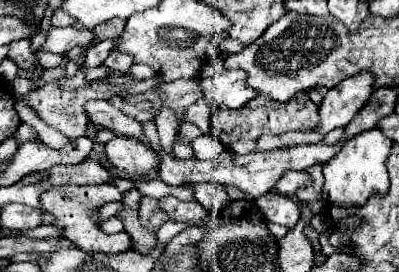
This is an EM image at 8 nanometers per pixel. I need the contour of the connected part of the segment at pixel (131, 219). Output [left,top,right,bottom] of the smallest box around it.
[118,189,158,255]

